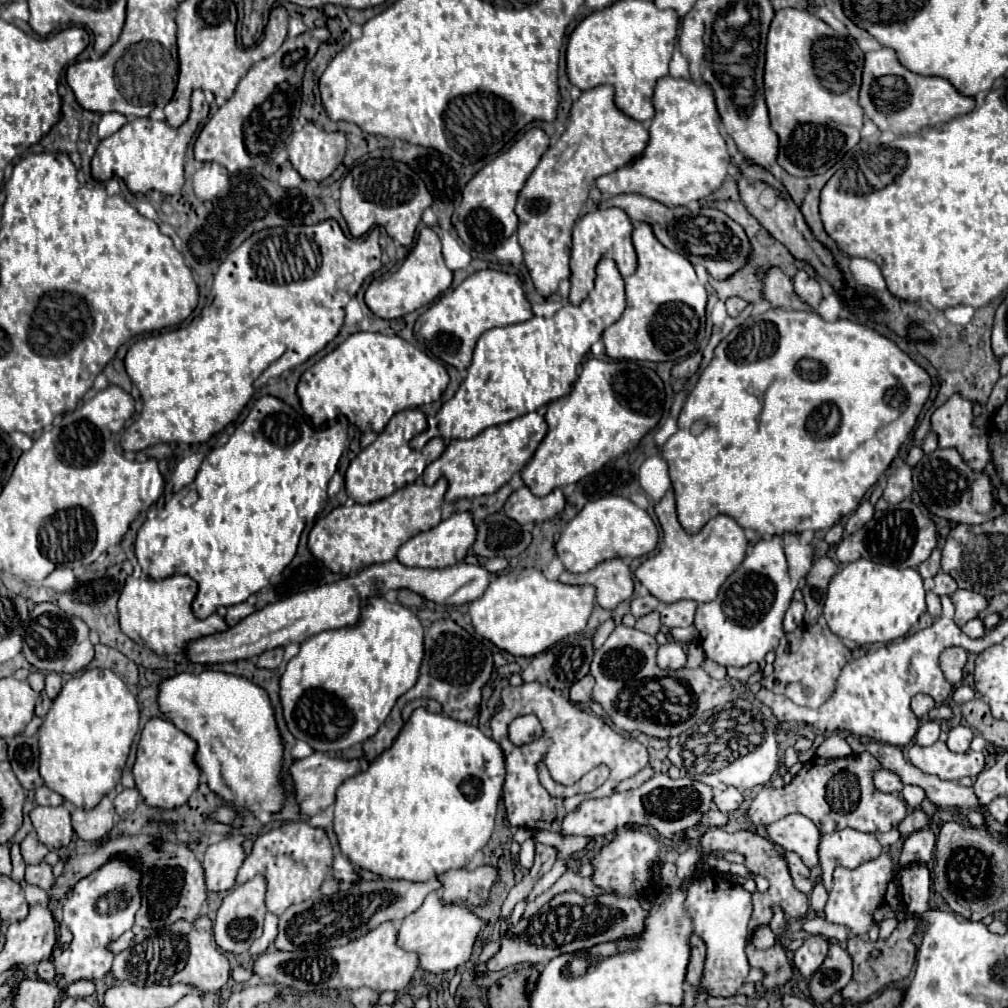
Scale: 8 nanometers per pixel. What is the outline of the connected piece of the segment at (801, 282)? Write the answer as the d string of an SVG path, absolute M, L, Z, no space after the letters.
M797 271L797 275L793 277L793 285L797 295L807 301L813 309L819 307L821 299L823 299L823 291L821 291L821 283L815 277L809 277L805 271Z

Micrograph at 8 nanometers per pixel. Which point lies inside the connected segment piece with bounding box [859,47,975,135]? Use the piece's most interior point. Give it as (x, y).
(895, 99)

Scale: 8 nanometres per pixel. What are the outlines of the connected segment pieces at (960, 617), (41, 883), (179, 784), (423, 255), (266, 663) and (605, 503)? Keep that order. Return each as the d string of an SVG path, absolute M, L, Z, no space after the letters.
M957 589L951 599L955 605L955 623L959 627L963 627L969 619L977 617L987 607L987 599L983 595L967 589Z
M41 861L37 865L27 865L27 871L25 871L25 881L29 885L37 885L45 891L49 891L55 883L55 877L53 877L53 871L51 871L51 865Z
M163 717L147 719L137 743L137 761L133 765L135 785L147 805L173 809L183 805L191 797L191 793L199 785L201 773L193 761L195 751L197 751L195 741L183 731L179 731L169 719Z
M423 227L419 231L419 237L409 251L409 255L403 259L401 267L389 277L389 279L373 279L371 285L365 291L365 303L367 307L381 319L397 319L403 317L419 307L429 305L435 297L439 297L443 291L449 289L453 281L453 273L443 261L441 255L441 239L431 227Z
M277 647L277 649L271 649L271 651L265 651L257 657L257 667L263 667L263 669L277 669L283 661L283 647Z
M607 495L589 501L561 531L555 553L571 573L593 569L597 563L613 557L641 557L657 547L659 533L649 513L625 497Z

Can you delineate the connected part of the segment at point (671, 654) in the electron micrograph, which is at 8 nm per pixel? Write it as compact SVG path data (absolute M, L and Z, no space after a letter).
M669 641L667 645L661 645L659 647L659 653L657 653L657 665L665 671L675 671L675 669L681 669L685 667L687 663L687 655L683 651L683 647L677 643L677 641Z

